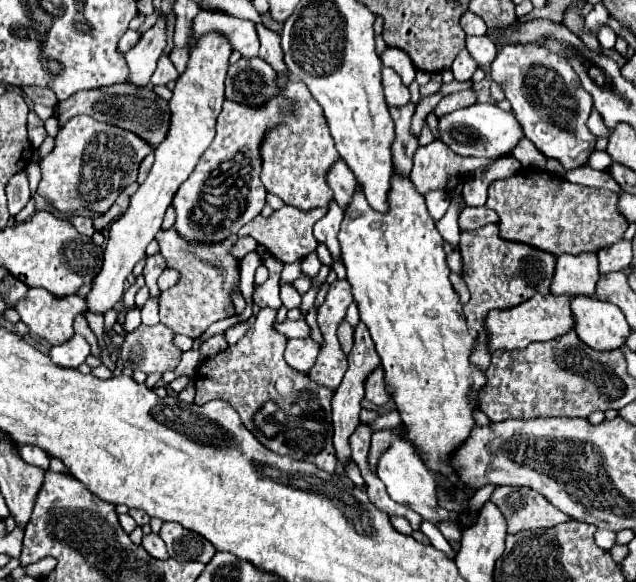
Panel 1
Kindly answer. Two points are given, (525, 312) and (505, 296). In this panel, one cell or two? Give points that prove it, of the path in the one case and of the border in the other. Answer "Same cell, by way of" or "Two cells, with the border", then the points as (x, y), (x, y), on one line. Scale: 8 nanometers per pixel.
Two cells, with the border (488, 333), (486, 319), (490, 311), (517, 307), (520, 303), (528, 301), (536, 293), (542, 293), (542, 295), (550, 294)

